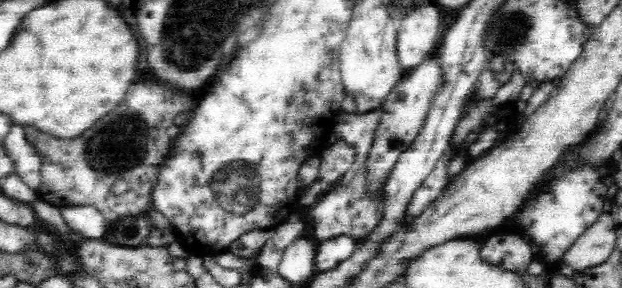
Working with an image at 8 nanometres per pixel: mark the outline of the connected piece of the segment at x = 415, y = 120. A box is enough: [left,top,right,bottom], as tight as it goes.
[364,58,441,203]

